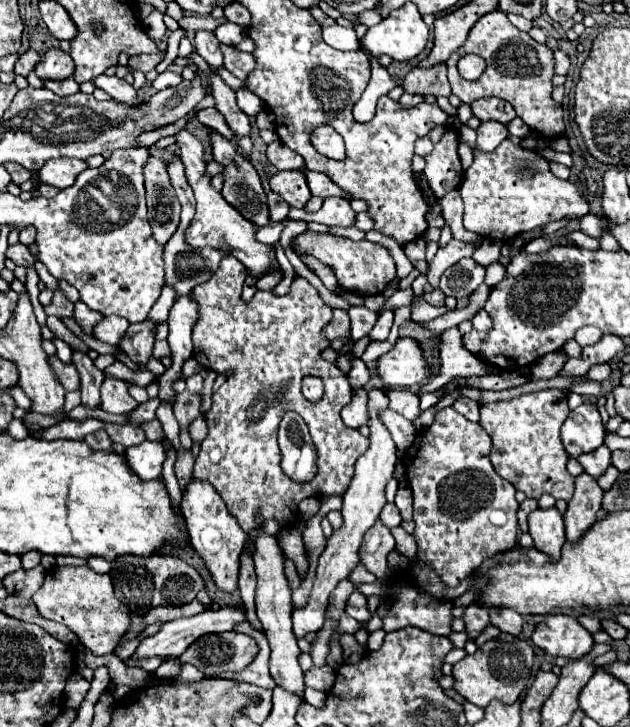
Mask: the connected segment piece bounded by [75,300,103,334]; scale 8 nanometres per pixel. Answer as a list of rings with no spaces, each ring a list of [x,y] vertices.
[[[81,300],[75,304],[75,320],[83,326],[83,330],[85,330],[87,334],[91,334],[93,326],[95,326],[95,322],[99,322],[99,318],[103,318],[103,316],[101,316],[101,314],[95,314],[91,308],[83,306]]]

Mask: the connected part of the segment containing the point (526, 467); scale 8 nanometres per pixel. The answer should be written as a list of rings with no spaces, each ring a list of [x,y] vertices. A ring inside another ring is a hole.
[[[541,390],[481,406],[481,426],[493,440],[491,464],[501,478],[523,490],[527,498],[539,500],[541,494],[553,494],[557,500],[571,500],[575,478],[567,472],[569,454],[559,434],[567,416],[569,406],[563,390]]]

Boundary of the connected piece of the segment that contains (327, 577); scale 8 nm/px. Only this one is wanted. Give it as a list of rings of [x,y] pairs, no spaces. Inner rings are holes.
[[[371,390],[369,392],[369,416],[371,416],[371,420],[369,420],[369,428],[371,428],[369,442],[371,442],[371,446],[355,462],[355,476],[353,476],[349,488],[343,494],[343,508],[341,508],[343,526],[333,532],[333,536],[327,540],[327,546],[325,546],[325,550],[321,552],[321,556],[317,560],[317,574],[315,574],[315,582],[313,582],[313,590],[309,594],[309,600],[303,608],[293,610],[293,634],[295,634],[295,638],[303,638],[305,634],[319,632],[323,628],[327,598],[329,598],[331,590],[341,580],[345,580],[351,574],[351,570],[357,566],[361,538],[375,524],[383,506],[387,504],[385,484],[391,480],[393,468],[397,464],[395,442],[393,442],[391,434],[387,432],[387,428],[379,422],[379,410],[383,410],[383,406],[387,406],[387,404],[389,404],[387,396],[381,390]]]

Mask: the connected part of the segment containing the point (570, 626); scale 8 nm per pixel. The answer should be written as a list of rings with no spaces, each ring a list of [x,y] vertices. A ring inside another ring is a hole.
[[[547,616],[531,636],[533,644],[549,656],[581,658],[591,652],[593,636],[573,616]]]

